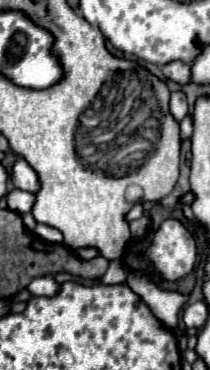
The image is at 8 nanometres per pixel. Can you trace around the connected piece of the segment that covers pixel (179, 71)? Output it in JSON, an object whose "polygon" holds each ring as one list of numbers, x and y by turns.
{"polygon":[[172,60,172,64,164,64,162,74,178,84,186,84,190,80,190,64,184,64,182,60]]}

